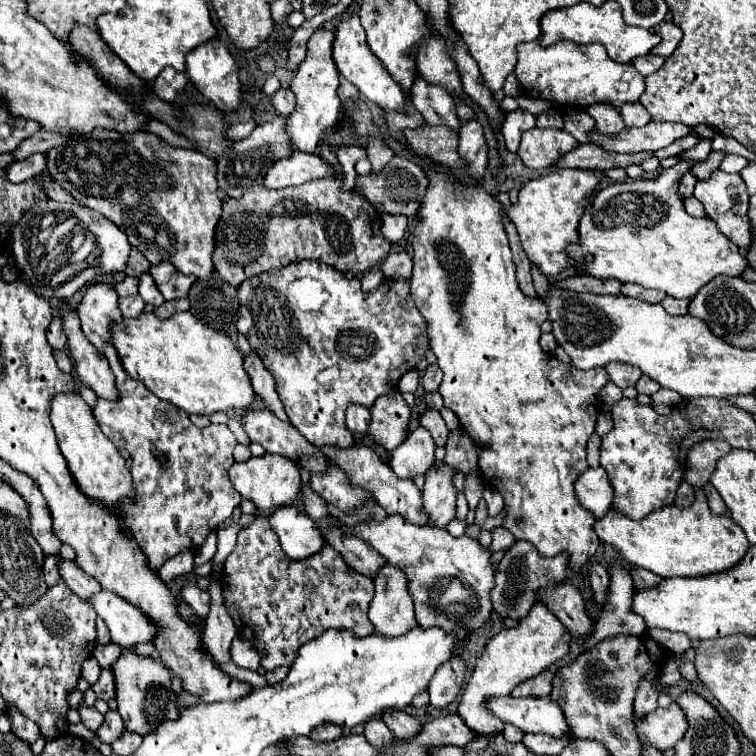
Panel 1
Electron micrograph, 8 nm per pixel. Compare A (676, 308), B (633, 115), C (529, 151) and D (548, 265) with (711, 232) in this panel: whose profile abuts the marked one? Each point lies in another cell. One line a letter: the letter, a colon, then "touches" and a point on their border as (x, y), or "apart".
A: touches (677, 297)
B: apart
C: apart
D: touches (577, 229)

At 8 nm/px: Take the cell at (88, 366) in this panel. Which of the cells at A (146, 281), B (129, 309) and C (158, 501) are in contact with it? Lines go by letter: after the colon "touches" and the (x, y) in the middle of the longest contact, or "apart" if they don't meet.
A: apart
B: apart
C: touches (103, 354)

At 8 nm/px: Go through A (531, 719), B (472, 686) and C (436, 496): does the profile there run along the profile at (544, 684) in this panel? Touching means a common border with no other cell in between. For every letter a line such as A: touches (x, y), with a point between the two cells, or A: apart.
A: touches (529, 696)
B: touches (529, 678)
C: apart

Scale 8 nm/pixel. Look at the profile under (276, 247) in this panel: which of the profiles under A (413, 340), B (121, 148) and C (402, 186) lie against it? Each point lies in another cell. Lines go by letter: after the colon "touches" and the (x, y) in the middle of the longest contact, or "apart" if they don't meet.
A: touches (313, 260)
B: touches (214, 235)
C: touches (368, 201)

